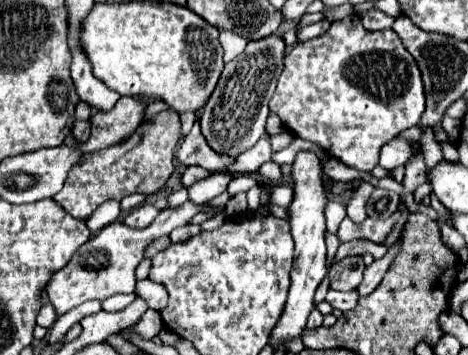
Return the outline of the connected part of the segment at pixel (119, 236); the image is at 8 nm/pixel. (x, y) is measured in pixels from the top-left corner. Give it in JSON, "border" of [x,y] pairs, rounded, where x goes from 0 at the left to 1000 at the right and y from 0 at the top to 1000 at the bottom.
{"border":[[[472,544],[468,555],[442,566],[442,577],[421,577],[412,566],[400,566],[387,583],[344,594],[335,606],[335,617],[310,645],[280,645],[259,623],[246,623],[246,628],[220,639],[199,673],[190,673],[177,696],[169,696],[165,713],[152,724],[152,735],[130,763],[122,763],[109,780],[109,792],[100,797],[100,831],[105,831],[122,887],[135,887],[135,882],[152,876],[156,865],[165,865],[182,848],[194,848],[194,842],[224,848],[229,837],[250,831],[250,825],[284,825],[288,803],[293,803],[288,758],[301,741],[301,730],[310,724],[310,701],[318,696],[318,685],[327,685],[344,662],[361,662],[382,634],[400,634],[438,583],[476,583],[485,566],[489,566],[485,544]]]}

